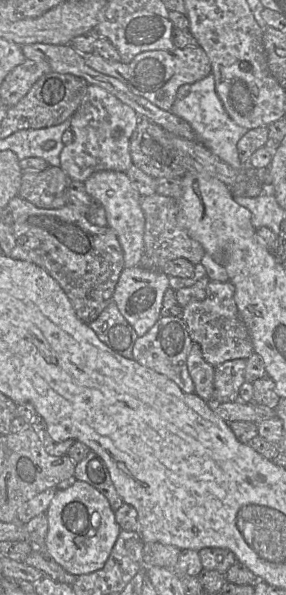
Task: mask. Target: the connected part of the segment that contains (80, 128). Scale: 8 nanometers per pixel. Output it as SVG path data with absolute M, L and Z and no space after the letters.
M88 84L87 92L80 106L70 118L73 141L70 144L66 144L60 153L61 169L70 180L82 182L86 181L93 173L101 170L115 170L126 173L132 165L130 138L137 127L139 117L134 109L107 90L97 85Z

